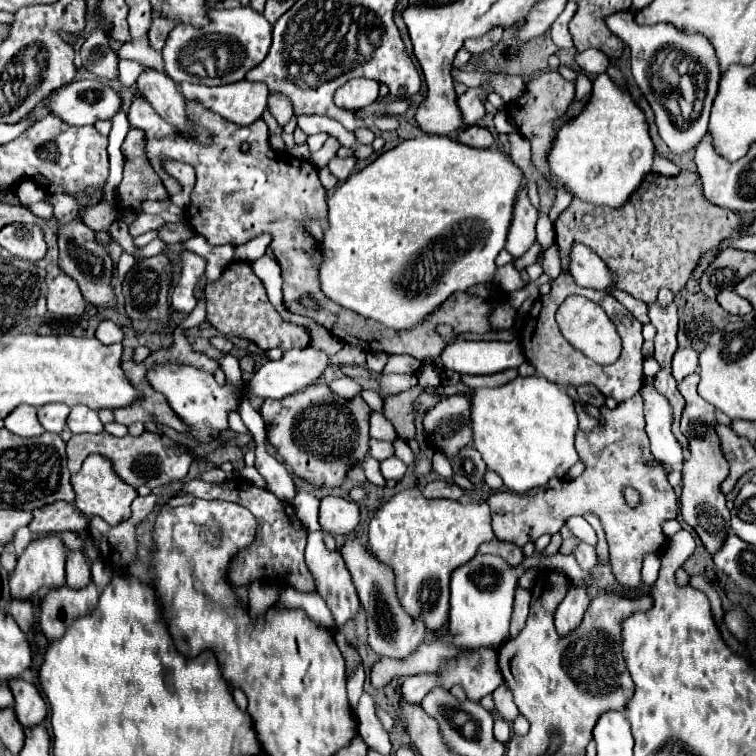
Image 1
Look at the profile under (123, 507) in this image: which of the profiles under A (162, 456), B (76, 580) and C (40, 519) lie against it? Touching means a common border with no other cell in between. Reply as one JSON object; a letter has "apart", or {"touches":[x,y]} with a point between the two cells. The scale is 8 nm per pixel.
{"A":{"touches":[111,467]},"B":"apart","C":{"touches":[80,512]}}

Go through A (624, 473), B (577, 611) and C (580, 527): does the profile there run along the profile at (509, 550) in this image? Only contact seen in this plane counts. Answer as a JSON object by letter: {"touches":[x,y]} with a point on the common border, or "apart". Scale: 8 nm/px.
{"A":{"touches":[508,542]},"B":"apart","C":"apart"}

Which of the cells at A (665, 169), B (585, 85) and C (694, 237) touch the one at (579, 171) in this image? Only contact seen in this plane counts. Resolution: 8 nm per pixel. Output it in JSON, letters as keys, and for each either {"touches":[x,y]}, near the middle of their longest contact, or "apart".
{"A":{"touches":[652,161]},"B":{"touches":[592,86]},"C":{"touches":[608,205]}}

